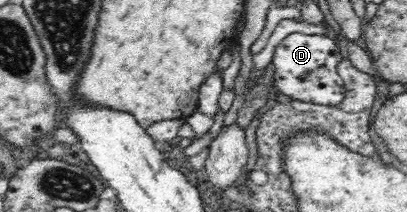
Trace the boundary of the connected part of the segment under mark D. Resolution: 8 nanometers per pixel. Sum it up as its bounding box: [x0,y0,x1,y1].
[271,32,346,106]

